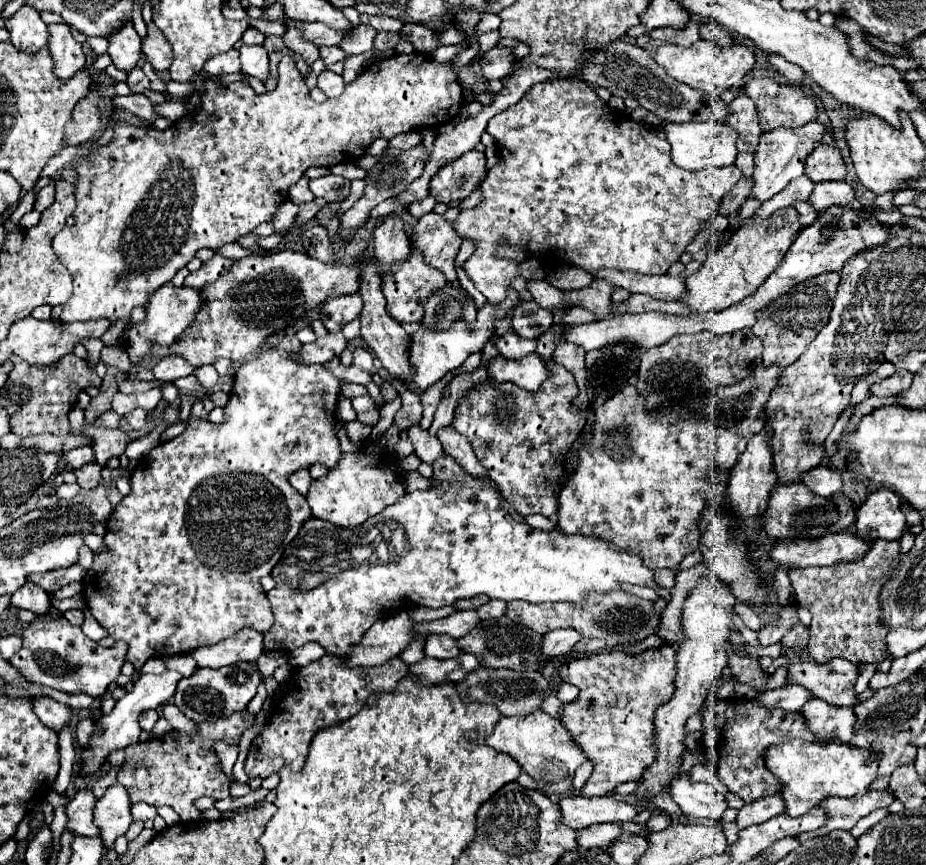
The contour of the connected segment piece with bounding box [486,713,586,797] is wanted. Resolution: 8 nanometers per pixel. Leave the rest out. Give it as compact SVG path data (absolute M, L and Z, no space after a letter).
M534 713L534 717L502 717L494 727L494 733L486 737L486 745L508 753L536 781L538 791L556 797L574 791L574 773L586 761L584 751L578 747L578 743L574 743L562 723L546 713Z

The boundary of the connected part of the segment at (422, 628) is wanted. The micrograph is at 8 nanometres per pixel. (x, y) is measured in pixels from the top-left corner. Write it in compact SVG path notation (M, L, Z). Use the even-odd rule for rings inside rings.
M456 611L444 619L438 621L430 621L430 623L416 623L414 625L414 633L446 633L450 637L464 637L466 633L470 633L470 629L474 629L480 623L480 617L476 611Z

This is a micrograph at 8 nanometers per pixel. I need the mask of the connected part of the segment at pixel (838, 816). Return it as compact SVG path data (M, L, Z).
M884 789L884 791L868 791L864 795L854 795L854 797L828 797L826 801L822 801L822 809L826 809L826 813L830 813L824 829L818 829L814 833L800 833L798 839L800 843L810 839L810 837L818 837L818 835L826 835L834 829L844 829L850 831L864 815L872 813L878 807L888 807L894 803L894 791Z

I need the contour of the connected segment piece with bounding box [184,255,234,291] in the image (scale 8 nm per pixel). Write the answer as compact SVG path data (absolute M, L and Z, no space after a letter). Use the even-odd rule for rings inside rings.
M214 255L210 261L204 261L204 265L190 273L184 281L186 287L192 287L196 291L202 291L204 285L208 285L210 281L216 281L220 275L224 275L230 267L232 267L232 259L226 259L226 257L220 257L220 255Z

